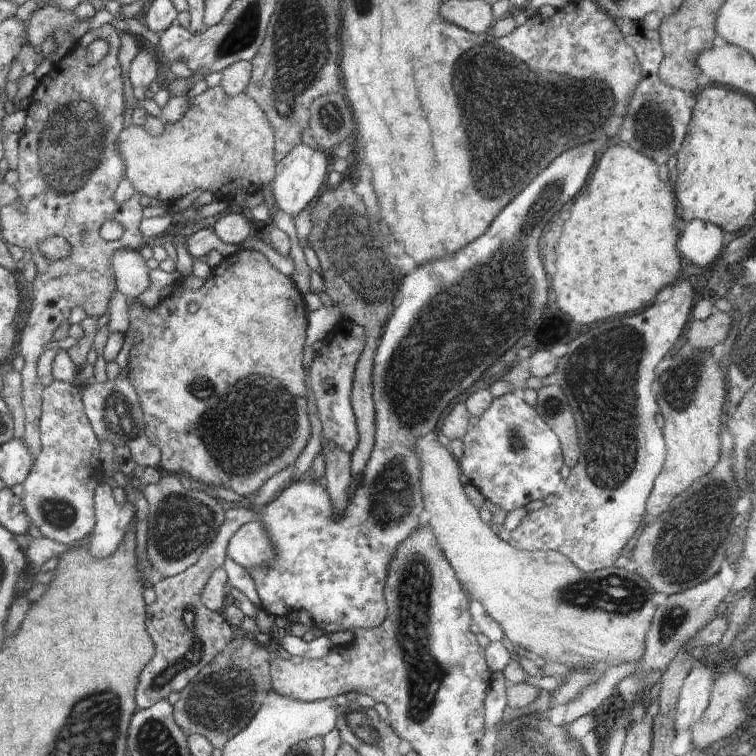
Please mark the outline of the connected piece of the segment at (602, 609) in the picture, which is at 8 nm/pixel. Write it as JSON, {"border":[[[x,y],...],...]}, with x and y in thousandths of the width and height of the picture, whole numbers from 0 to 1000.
{"border":[[[574,577],[550,579],[548,598],[556,608],[556,648],[562,671],[561,690],[569,696],[579,725],[603,759],[610,776],[622,791],[632,794],[640,806],[667,833],[680,854],[679,866],[698,873],[717,870],[722,877],[737,876],[754,881],[790,878],[817,881],[828,876],[845,876],[852,868],[854,839],[862,828],[869,802],[864,798],[862,775],[835,750],[804,751],[775,759],[757,749],[741,730],[712,728],[694,730],[664,716],[648,694],[638,690],[632,672],[614,651],[614,634],[606,608]]]}

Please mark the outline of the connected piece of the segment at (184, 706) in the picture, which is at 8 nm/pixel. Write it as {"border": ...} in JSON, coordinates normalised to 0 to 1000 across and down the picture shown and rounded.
{"border":[[[311,844],[284,870],[272,878],[257,899],[238,914],[238,923],[229,934],[229,947],[233,959],[249,975],[251,971],[269,972],[280,984],[280,988],[291,992],[319,968],[336,951],[339,942],[354,931],[353,922],[358,915],[357,873],[361,865],[343,852],[336,852],[329,844]]]}

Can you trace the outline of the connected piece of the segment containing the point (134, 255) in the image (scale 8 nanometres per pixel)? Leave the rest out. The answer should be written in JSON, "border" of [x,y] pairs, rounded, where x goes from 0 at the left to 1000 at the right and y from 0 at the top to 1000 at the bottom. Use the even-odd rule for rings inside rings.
{"border":[[[161,329],[148,336],[153,380],[168,394],[192,388],[198,381],[198,356],[183,332]]]}

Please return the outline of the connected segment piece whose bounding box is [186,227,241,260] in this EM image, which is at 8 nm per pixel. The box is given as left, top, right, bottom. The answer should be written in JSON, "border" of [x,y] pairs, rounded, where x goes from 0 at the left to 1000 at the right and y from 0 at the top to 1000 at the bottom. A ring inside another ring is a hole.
{"border":[[[280,300],[267,302],[246,315],[246,333],[255,344],[271,344],[280,331],[288,332],[295,340],[313,336],[319,332],[319,325],[296,323]]]}

